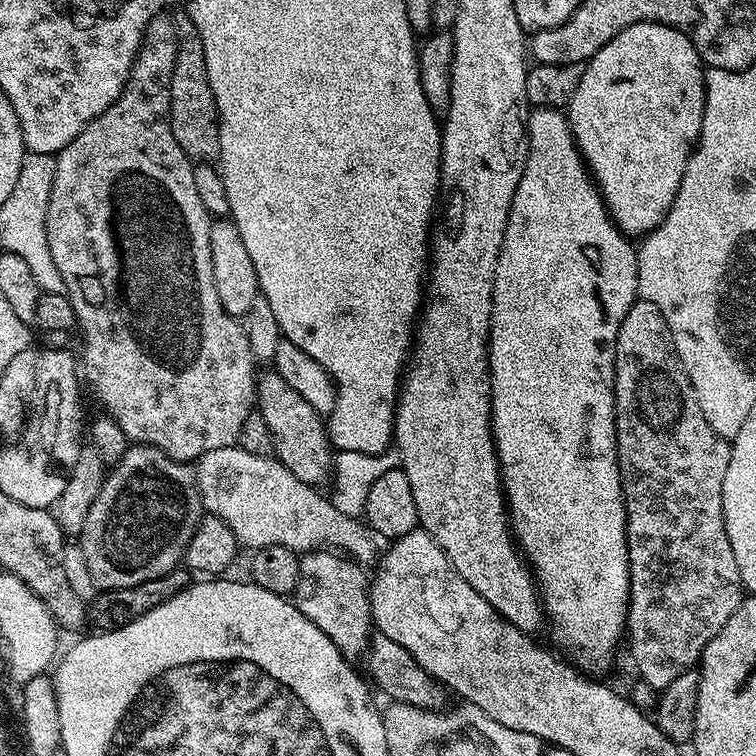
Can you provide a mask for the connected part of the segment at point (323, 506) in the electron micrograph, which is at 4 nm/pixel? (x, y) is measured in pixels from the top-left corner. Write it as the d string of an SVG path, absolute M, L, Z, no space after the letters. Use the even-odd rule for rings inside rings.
M235 444L207 451L197 460L194 471L205 511L209 515L222 518L234 531L237 543L243 547L246 545L248 549L255 550L270 545L280 545L297 554L329 548L349 554L362 566L377 561L380 552L376 546L378 540L367 523L342 514L327 495L322 496L317 487L299 481L275 457L250 454Z

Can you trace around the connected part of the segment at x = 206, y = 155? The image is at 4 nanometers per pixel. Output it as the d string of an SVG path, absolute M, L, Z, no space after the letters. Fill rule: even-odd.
M180 10L174 16L176 25L176 57L170 78L170 110L168 121L178 146L193 162L212 162L220 155L220 121L216 115L214 94L210 90L210 78L206 74L206 50L202 50L202 38L188 17Z

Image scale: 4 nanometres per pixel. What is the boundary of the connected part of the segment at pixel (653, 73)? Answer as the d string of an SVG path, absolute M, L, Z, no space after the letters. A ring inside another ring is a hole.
M631 24L622 30L598 54L594 54L584 64L582 82L578 82L578 90L574 90L574 98L569 102L566 109L568 125L572 127L572 136L580 148L580 155L584 157L584 162L588 166L589 173L596 186L600 190L600 197L603 198L608 214L616 224L616 227L629 238L643 238L649 232L653 232L666 218L674 198L678 194L678 186L682 186L682 174L686 174L688 160L692 156L692 150L696 147L696 142L700 138L702 130L702 118L704 117L704 73L706 65L700 59L698 50L694 50L694 42L686 34L674 30L665 24Z

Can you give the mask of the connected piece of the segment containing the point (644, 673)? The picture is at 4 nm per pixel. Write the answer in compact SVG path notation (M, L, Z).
M637 298L630 306L626 318L622 318L622 326L616 339L616 453L620 467L620 481L624 491L624 509L628 523L628 561L630 562L630 586L628 587L628 626L626 644L632 647L632 660L640 671L640 676L655 690L663 690L678 678L678 674L691 672L700 663L700 655L706 650L710 638L730 622L730 614L738 610L743 602L746 589L738 574L738 562L734 562L734 550L730 546L730 538L726 534L724 521L724 479L726 466L730 462L732 446L723 436L717 434L706 422L702 410L698 406L698 398L692 389L690 378L678 358L676 348L672 345L672 336L668 332L668 323L654 302L646 302Z

